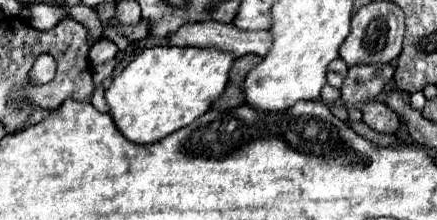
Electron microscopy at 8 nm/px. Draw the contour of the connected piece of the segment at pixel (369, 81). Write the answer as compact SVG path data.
M391 63L349 67L349 73L341 87L343 103L353 107L357 103L375 99L375 95L379 95L385 89L385 85L393 79L393 71L395 69Z

